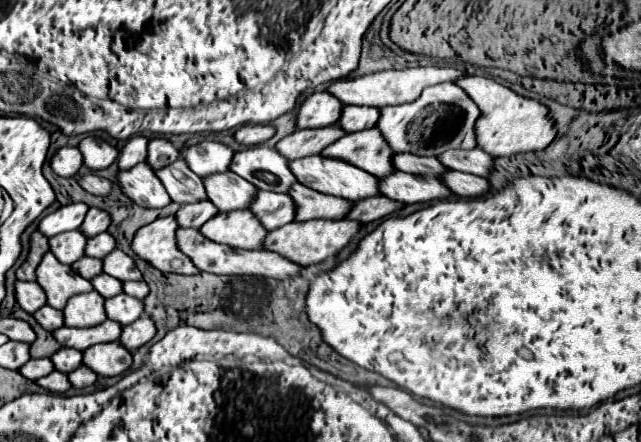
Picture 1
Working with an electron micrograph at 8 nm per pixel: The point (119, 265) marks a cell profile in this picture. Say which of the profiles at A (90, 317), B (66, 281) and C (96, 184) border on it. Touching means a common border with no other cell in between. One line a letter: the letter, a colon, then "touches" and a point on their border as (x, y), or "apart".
A: apart
B: apart
C: apart

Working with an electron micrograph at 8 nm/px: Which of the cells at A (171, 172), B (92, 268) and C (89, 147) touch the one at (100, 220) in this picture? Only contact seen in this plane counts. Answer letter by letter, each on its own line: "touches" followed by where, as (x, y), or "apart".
A: apart
B: apart
C: apart

